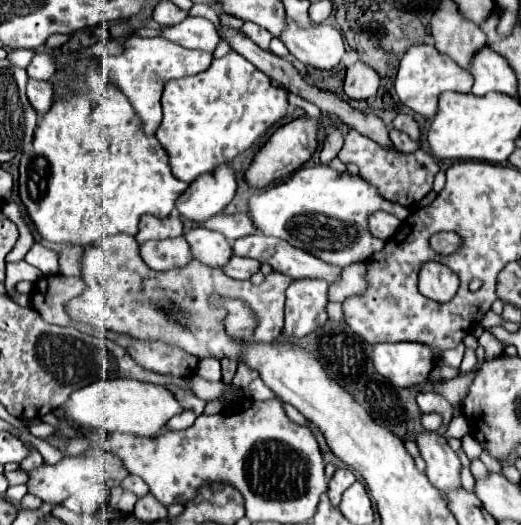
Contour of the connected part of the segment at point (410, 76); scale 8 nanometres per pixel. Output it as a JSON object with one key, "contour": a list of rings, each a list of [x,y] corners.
{"contour":[[[420,44],[420,46],[412,46],[404,54],[404,58],[400,60],[400,68],[396,74],[394,88],[396,88],[396,94],[404,106],[408,106],[412,112],[416,112],[424,118],[432,118],[436,114],[438,96],[442,92],[446,92],[446,90],[470,92],[472,82],[474,82],[474,78],[468,70],[454,64],[454,60],[450,60],[446,54],[440,54],[434,46]]]}

